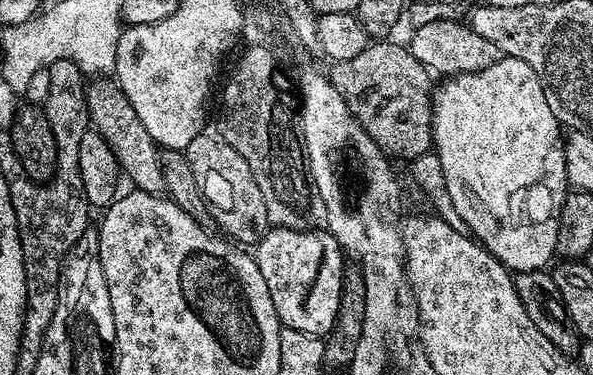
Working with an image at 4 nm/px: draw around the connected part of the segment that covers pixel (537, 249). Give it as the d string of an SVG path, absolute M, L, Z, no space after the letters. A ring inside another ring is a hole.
M500 57L489 69L481 69L477 73L465 73L464 75L452 75L444 78L443 83L434 88L433 102L433 150L439 156L441 165L445 168L446 184L449 185L449 195L453 197L453 205L457 213L463 219L464 226L486 247L487 252L503 264L508 271L541 271L556 258L557 237L561 225L561 209L565 205L565 197L569 190L567 182L567 166L565 165L565 135L561 130L561 124L557 117L553 117L553 109L549 109L549 101L545 101L545 89L541 89L541 81L525 61L517 61Z

